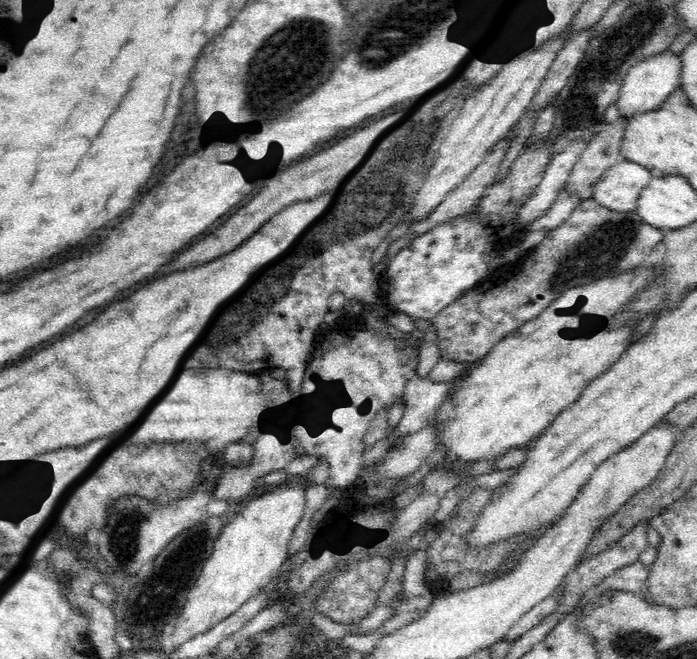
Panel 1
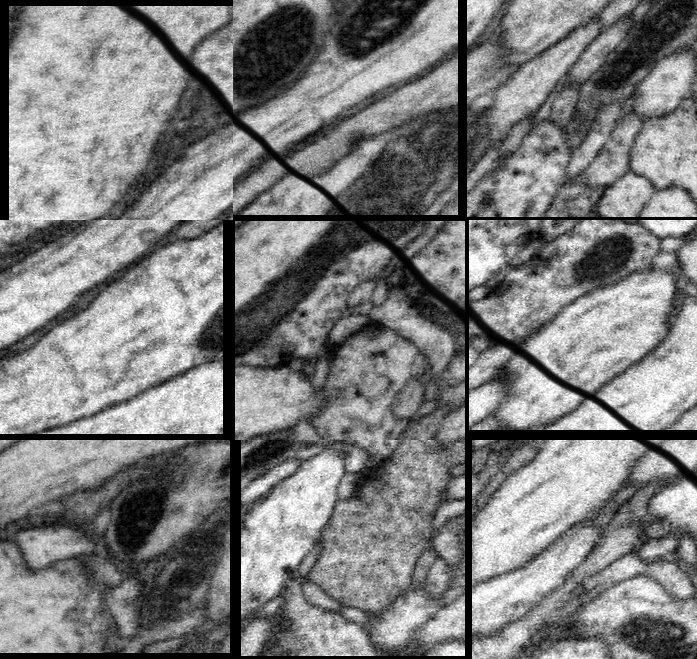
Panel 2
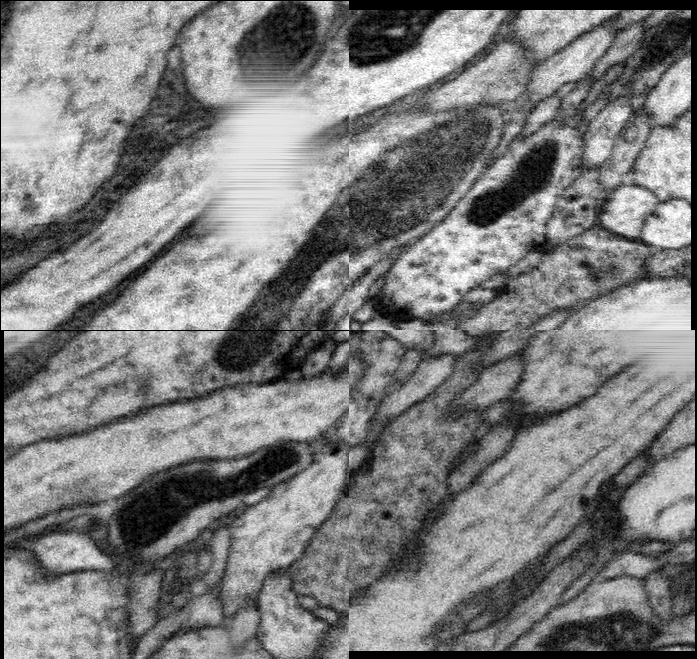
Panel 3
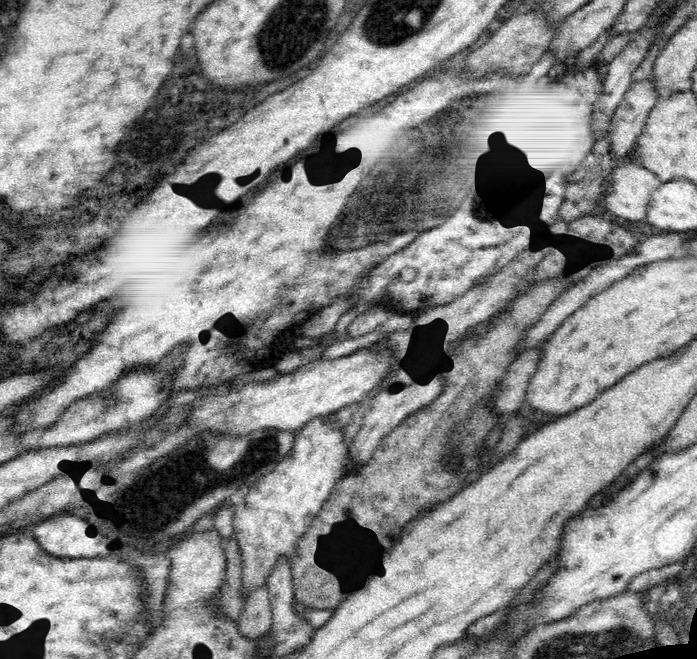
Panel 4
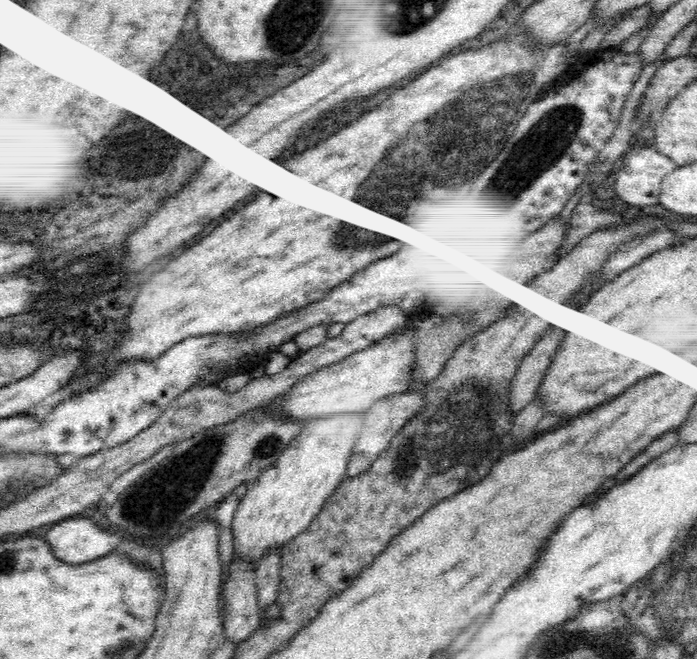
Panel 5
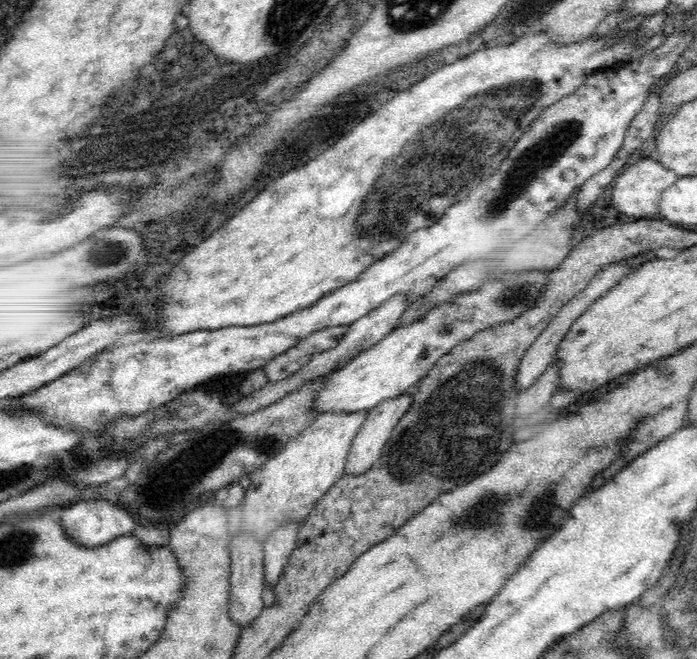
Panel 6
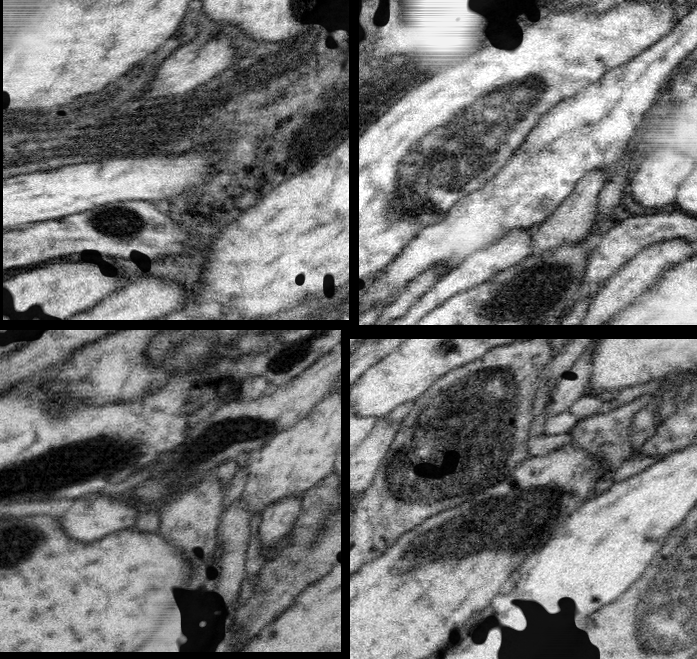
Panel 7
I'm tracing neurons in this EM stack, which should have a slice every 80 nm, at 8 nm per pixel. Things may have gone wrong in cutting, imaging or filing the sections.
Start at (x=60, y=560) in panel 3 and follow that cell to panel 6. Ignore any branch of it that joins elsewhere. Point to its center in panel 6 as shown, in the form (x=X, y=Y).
(x=91, y=523)

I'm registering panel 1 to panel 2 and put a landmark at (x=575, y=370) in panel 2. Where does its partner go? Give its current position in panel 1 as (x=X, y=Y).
(x=560, y=364)

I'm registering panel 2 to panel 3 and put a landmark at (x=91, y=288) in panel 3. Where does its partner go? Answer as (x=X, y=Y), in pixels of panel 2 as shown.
(x=91, y=276)

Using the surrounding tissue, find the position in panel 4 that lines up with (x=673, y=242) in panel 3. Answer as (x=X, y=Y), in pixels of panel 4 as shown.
(x=674, y=227)

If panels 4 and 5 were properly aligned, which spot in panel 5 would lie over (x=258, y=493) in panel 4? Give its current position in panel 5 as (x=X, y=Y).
(x=254, y=498)

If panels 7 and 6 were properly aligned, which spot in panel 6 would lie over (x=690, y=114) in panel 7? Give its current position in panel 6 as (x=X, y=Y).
(x=676, y=125)

